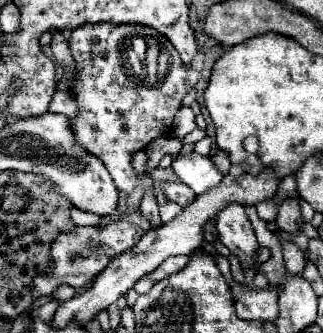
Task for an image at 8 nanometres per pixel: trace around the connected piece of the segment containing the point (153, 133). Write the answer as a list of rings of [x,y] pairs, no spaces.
[[[85,24],[73,30],[73,36],[69,38],[69,48],[77,64],[77,80],[73,88],[75,102],[79,108],[77,118],[71,120],[71,132],[75,132],[75,140],[79,140],[79,146],[87,148],[87,152],[97,156],[105,164],[115,186],[121,192],[131,194],[141,184],[141,178],[131,166],[133,154],[137,150],[147,148],[151,140],[169,132],[173,116],[181,108],[183,96],[197,86],[201,74],[191,66],[181,64],[179,52],[167,40],[167,36],[139,24]]]

